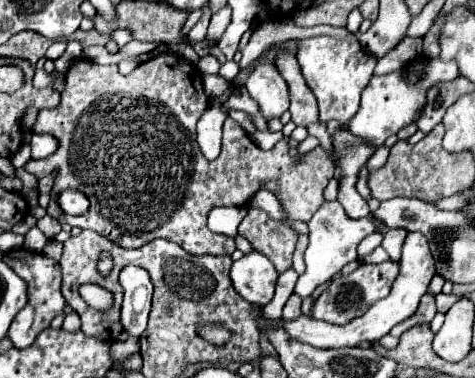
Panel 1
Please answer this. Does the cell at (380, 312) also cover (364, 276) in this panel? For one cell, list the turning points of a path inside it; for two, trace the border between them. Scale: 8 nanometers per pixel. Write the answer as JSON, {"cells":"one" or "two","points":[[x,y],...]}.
{"cells":"two","points":[[353,319],[361,317],[361,315],[364,315],[364,312],[369,310],[371,305],[387,298],[391,294],[391,289],[396,279]]}

